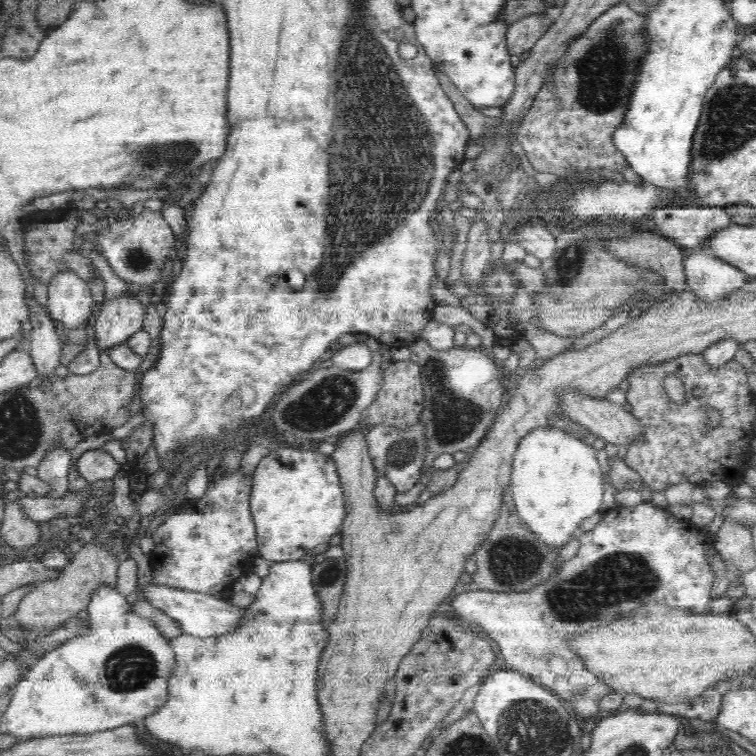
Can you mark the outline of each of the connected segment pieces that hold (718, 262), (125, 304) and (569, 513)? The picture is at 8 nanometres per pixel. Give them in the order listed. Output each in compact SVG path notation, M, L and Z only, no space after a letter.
M702 250L685 257L683 263L688 290L702 302L722 301L751 279L739 268Z
M128 296L128 298L116 298L104 302L99 312L95 313L93 323L96 347L98 347L98 350L105 352L105 350L113 348L114 345L120 345L121 342L128 341L133 334L143 329L143 320L144 306L138 298Z
M554 425L549 428L536 428L518 443L513 456L509 484L511 500L514 501L515 512L522 519L522 524L532 530L532 533L538 534L538 540L550 549L565 545L578 534L578 525L584 518L600 511L604 496L604 472L596 454L597 450L592 446Z

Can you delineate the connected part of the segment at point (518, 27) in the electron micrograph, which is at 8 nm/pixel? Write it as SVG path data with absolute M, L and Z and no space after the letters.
M556 13L532 14L507 26L505 45L512 56L520 56L530 51L534 43L554 22Z

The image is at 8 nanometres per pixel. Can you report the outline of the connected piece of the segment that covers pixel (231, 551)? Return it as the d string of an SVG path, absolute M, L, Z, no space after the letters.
M240 472L228 478L218 474L216 482L210 484L204 498L200 497L200 500L192 501L194 506L186 506L180 514L169 516L155 531L151 531L155 542L155 547L150 554L153 568L151 582L208 595L217 593L225 595L233 584L248 572L253 560L259 554L253 515L248 506L248 496L252 486L253 482L244 478Z

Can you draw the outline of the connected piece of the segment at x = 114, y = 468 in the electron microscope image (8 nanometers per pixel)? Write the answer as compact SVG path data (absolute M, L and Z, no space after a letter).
M102 448L83 452L77 458L75 467L90 484L96 480L112 479L121 470L121 464Z

